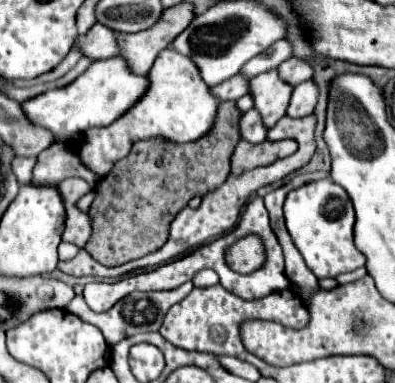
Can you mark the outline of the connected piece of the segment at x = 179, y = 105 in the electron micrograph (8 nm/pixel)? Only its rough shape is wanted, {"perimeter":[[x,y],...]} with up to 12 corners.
{"perimeter":[[171,47],[147,91],[73,145],[97,177],[133,143],[197,141],[219,101],[195,63]]}

